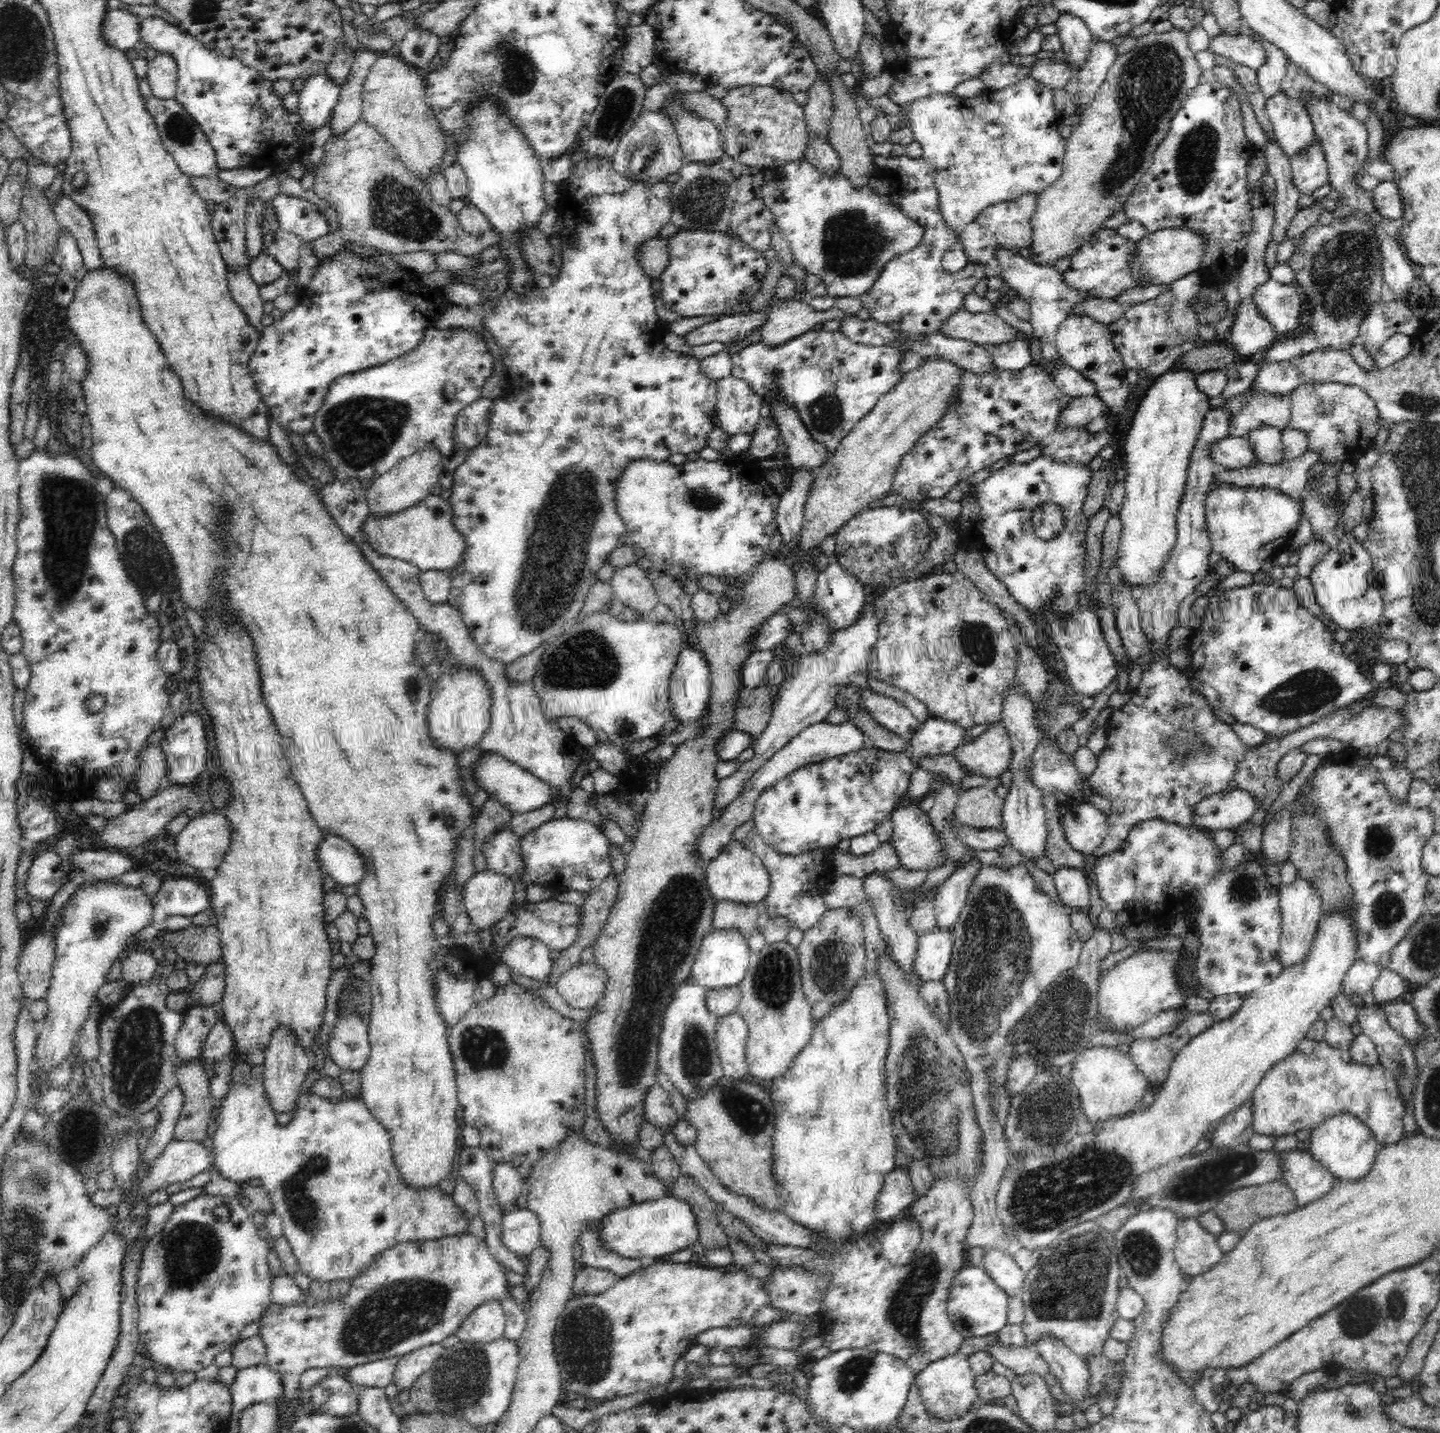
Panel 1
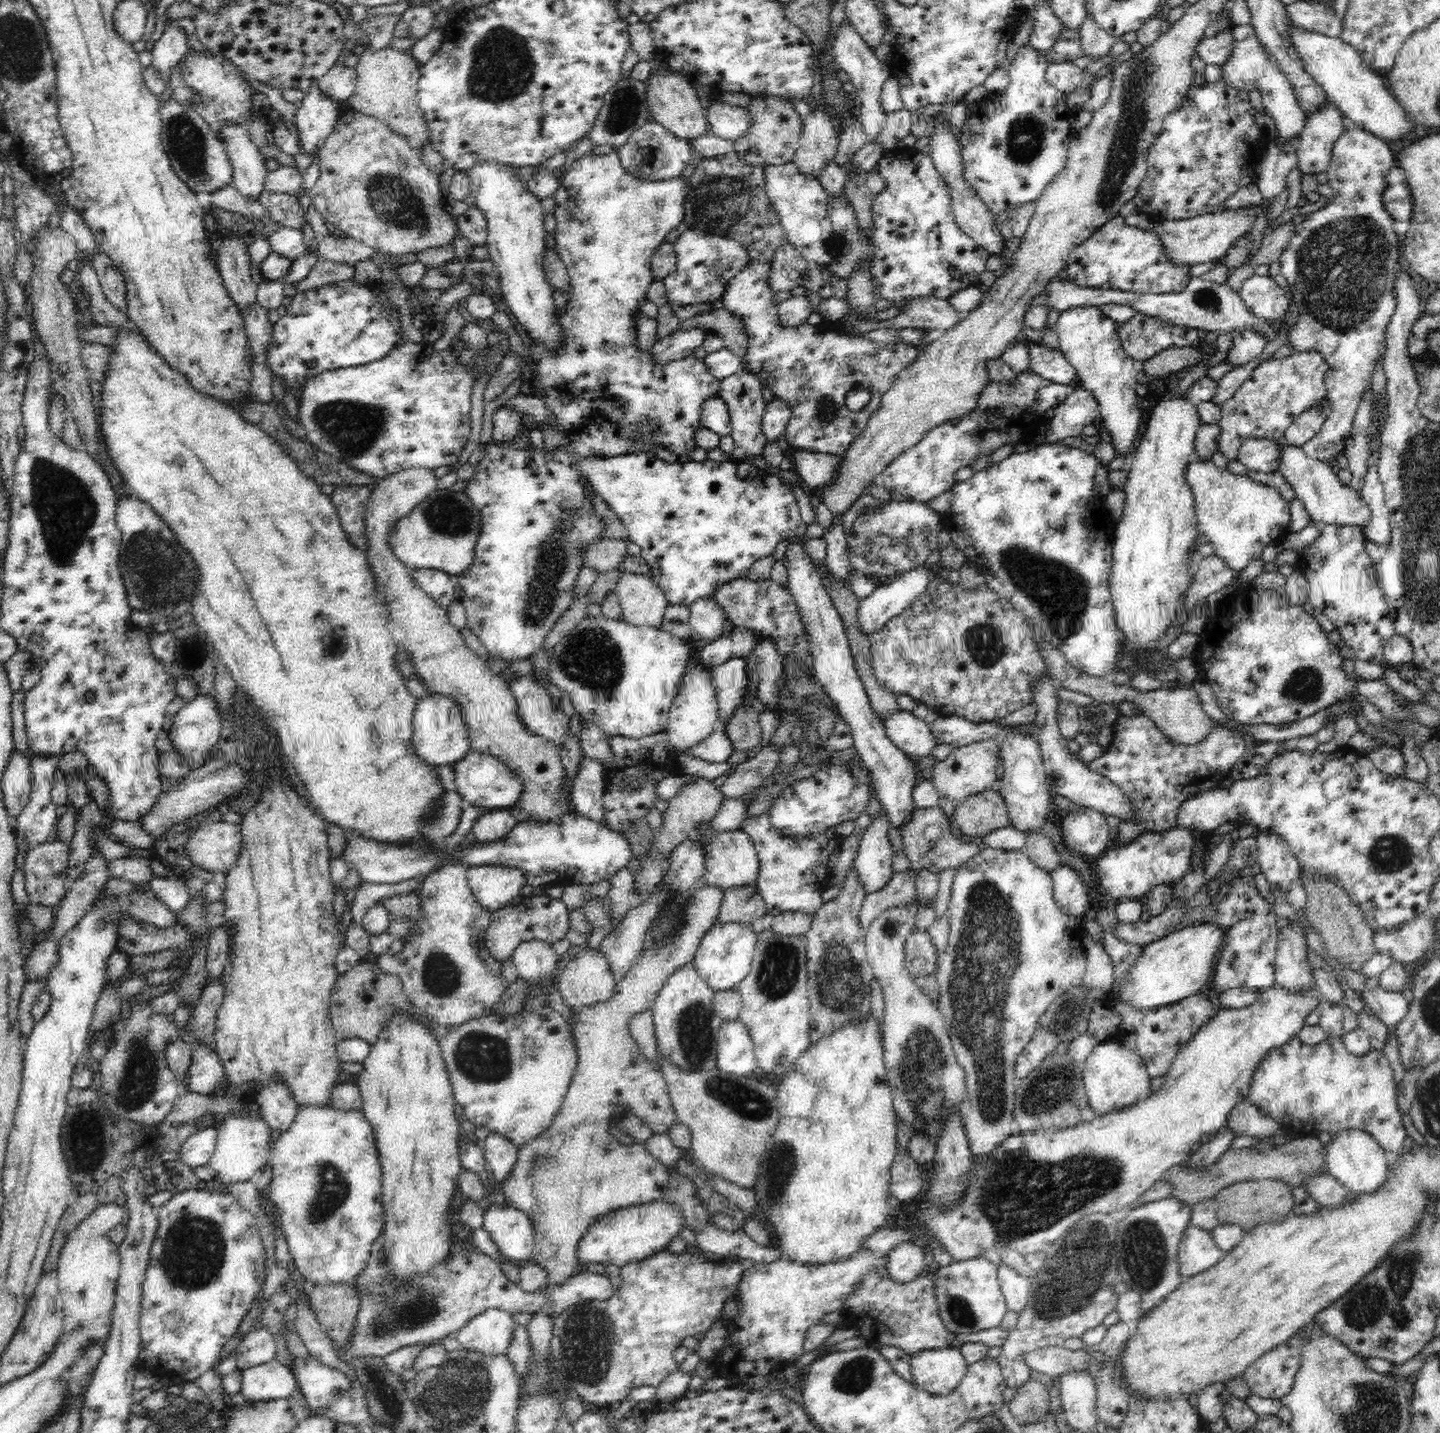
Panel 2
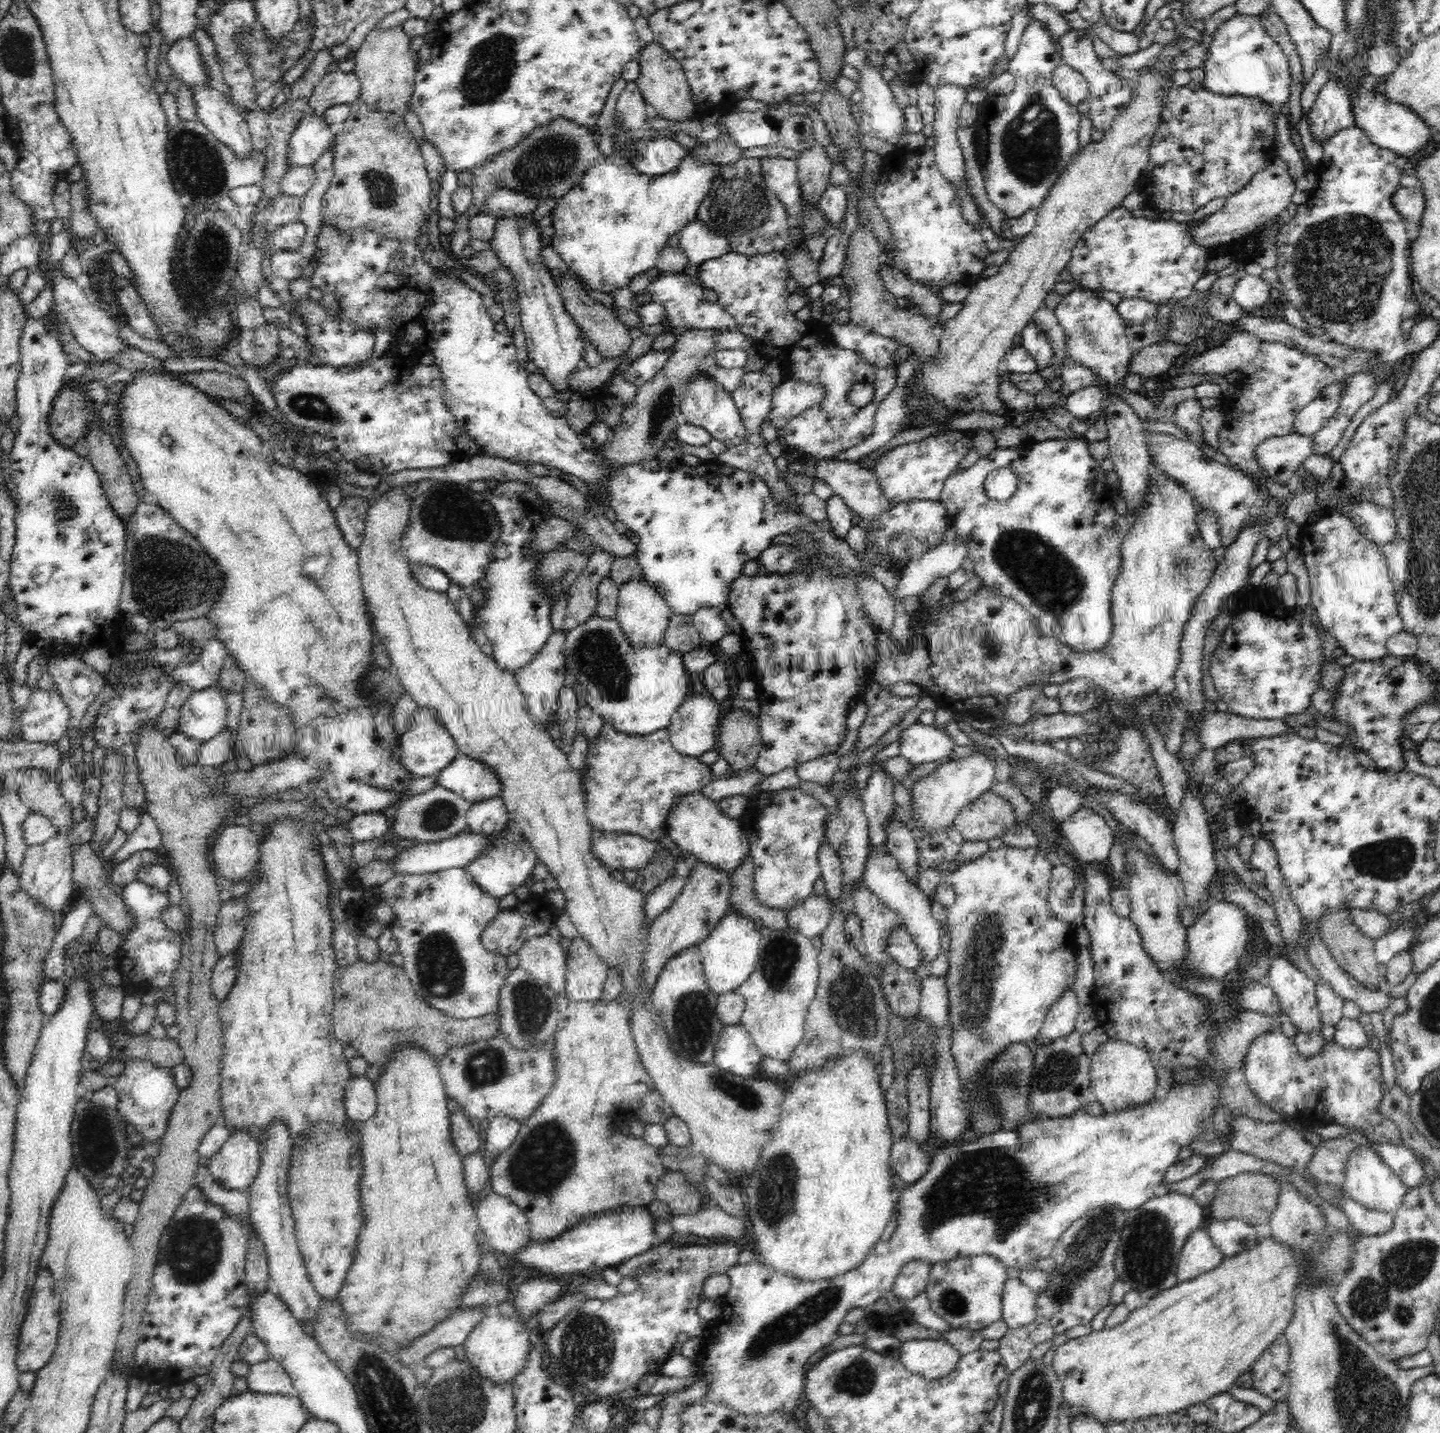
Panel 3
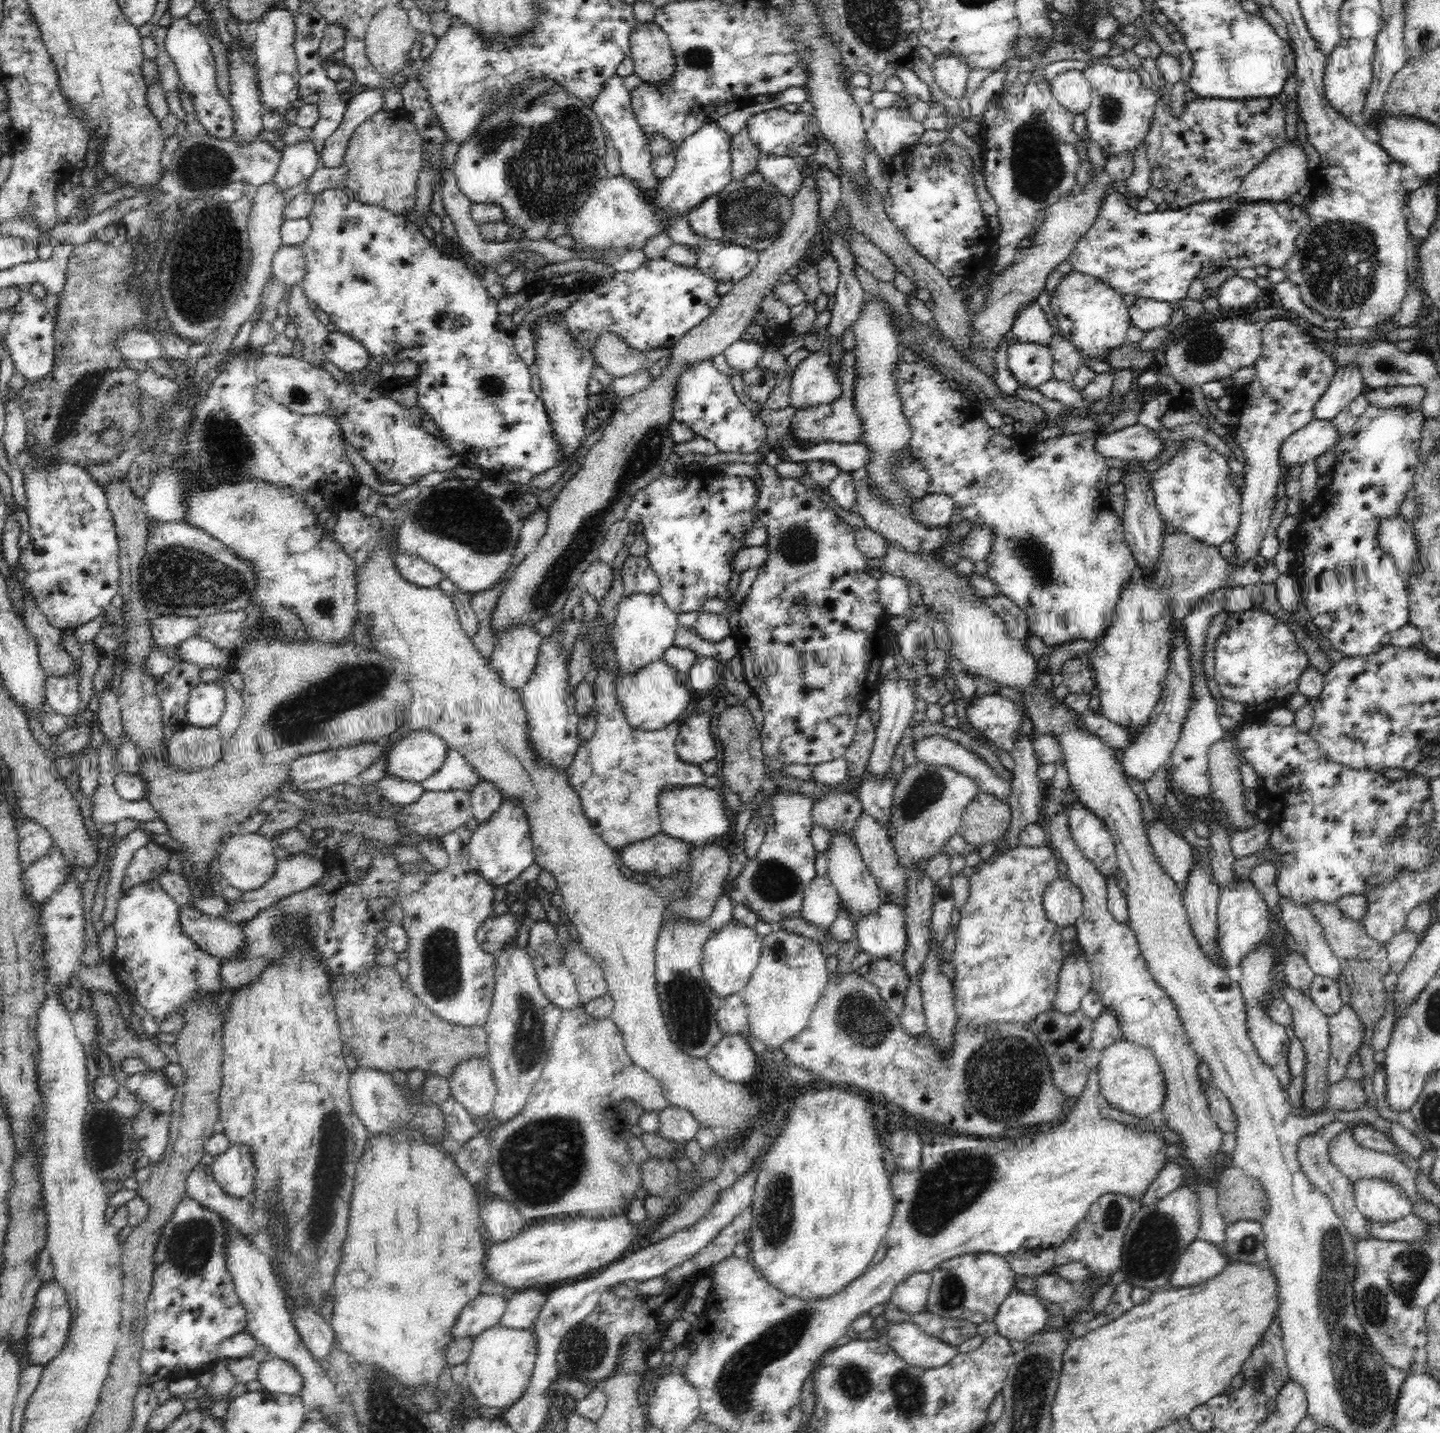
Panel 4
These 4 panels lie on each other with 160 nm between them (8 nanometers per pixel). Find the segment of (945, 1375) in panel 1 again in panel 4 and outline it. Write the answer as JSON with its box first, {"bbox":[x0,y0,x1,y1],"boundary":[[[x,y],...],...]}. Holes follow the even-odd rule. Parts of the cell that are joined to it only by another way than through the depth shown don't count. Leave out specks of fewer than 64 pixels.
{"bbox":[885,1321,958,1369],"boundary":[[[914,1321],[889,1325],[885,1340],[906,1363],[924,1369],[940,1368],[958,1354],[956,1347],[930,1336]]]}

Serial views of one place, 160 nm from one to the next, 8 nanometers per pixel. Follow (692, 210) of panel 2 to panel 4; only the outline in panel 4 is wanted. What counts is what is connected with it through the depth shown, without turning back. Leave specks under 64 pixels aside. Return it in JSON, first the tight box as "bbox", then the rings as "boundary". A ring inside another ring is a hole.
{"bbox":[716,172,792,252],"boundary":[[[758,172],[741,182],[732,180],[716,195],[722,205],[720,221],[724,225],[724,240],[755,252],[762,252],[768,248],[768,238],[777,238],[778,232],[784,228],[792,214],[791,198],[779,193]]]}

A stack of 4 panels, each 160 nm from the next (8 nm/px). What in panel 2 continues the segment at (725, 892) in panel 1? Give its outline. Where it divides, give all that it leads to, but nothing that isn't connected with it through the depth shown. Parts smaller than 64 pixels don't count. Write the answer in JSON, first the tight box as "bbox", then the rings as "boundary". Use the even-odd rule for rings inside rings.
{"bbox":[689,821,760,890],"boundary":[[[710,821],[698,824],[689,834],[690,840],[697,840],[703,844],[706,860],[706,872],[703,874],[703,877],[707,884],[726,890],[747,885],[751,882],[755,883],[755,876],[758,874],[758,870],[760,870],[760,860],[758,851],[754,843],[752,843],[750,836],[741,828],[738,830],[710,833],[708,831],[708,824],[710,824]]]}

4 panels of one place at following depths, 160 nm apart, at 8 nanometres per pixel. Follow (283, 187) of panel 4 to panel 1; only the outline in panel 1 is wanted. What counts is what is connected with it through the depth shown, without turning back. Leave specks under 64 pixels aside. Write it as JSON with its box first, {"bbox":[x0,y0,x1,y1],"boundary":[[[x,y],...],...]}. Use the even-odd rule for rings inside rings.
{"bbox":[298,72,340,131],"boundary":[[[324,72],[308,78],[304,82],[302,90],[299,91],[298,117],[304,123],[310,125],[312,131],[318,130],[331,122],[334,108],[338,102],[340,84],[336,84],[329,79]]]}

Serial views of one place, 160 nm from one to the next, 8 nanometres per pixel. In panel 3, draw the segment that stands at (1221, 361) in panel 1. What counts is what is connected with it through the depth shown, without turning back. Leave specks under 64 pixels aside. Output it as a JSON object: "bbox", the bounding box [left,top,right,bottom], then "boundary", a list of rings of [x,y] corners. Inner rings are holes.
{"bbox":[1130,342,1186,379],"boundary":[[[1160,342],[1144,346],[1130,360],[1130,373],[1158,379],[1163,372],[1167,372],[1182,352],[1186,352],[1186,345],[1178,342]]]}

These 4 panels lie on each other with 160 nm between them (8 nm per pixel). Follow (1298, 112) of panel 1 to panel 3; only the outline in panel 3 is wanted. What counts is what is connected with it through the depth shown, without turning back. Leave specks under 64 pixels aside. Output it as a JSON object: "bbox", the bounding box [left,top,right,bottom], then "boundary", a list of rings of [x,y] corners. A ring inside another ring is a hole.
{"bbox":[1201,14,1293,109],"boundary":[[[1235,14],[1229,20],[1218,24],[1218,28],[1213,33],[1212,42],[1207,48],[1207,57],[1202,67],[1201,88],[1210,92],[1224,96],[1240,95],[1260,98],[1277,109],[1288,103],[1290,84],[1293,81],[1288,57],[1286,57],[1280,45],[1266,33],[1262,21],[1257,16]]]}

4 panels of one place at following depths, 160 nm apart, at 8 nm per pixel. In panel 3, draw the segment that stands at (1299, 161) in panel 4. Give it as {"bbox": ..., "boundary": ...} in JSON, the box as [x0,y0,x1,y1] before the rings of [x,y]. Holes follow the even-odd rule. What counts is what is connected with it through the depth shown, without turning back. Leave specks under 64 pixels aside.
{"bbox":[1190,156,1296,251],"boundary":[[[1280,156],[1265,160],[1264,170],[1254,174],[1252,180],[1239,192],[1230,195],[1223,207],[1213,214],[1206,215],[1201,220],[1190,222],[1190,233],[1197,241],[1197,244],[1205,250],[1215,249],[1219,251],[1237,240],[1243,239],[1248,234],[1254,233],[1276,218],[1286,213],[1286,206],[1290,204],[1292,194],[1296,192],[1295,179],[1290,175],[1286,161]]]}

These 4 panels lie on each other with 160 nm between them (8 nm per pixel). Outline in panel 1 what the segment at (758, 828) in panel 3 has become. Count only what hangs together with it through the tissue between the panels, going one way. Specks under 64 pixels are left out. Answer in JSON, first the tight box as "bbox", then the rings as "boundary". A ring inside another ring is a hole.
{"bbox":[743,828,834,931],"boundary":[[[753,828],[743,840],[744,847],[754,852],[770,875],[770,888],[766,896],[759,902],[760,912],[766,912],[770,917],[785,916],[793,924],[794,928],[807,931],[810,930],[821,916],[827,911],[826,903],[823,900],[825,887],[833,880],[834,873],[826,856],[828,851],[834,848],[820,849],[787,855],[775,851],[760,836],[760,833]]]}

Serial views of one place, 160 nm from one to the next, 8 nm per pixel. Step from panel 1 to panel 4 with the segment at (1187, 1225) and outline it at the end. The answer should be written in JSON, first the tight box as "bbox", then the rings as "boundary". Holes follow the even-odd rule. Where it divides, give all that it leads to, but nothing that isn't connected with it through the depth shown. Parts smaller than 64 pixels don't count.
{"bbox":[1169,1239,1228,1288],"boundary":[[[1196,1239],[1191,1242],[1175,1264],[1169,1287],[1188,1288],[1218,1276],[1228,1264],[1228,1258],[1210,1242]]]}

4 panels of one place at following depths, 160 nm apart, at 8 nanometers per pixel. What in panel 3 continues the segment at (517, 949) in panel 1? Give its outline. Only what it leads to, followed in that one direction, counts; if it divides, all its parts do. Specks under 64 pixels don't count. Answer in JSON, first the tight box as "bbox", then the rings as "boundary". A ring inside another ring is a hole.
{"bbox":[517,934,566,995],"boundary":[[[550,934],[529,938],[517,950],[519,967],[532,975],[542,986],[566,995],[566,956],[559,941]]]}

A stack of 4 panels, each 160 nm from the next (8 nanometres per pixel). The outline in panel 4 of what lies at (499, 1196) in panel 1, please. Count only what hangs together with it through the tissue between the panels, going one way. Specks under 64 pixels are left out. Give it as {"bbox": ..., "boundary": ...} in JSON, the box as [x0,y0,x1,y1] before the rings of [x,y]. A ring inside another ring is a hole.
{"bbox":[484,941,563,1126],"boundary":[[[516,941],[504,943],[495,959],[493,1002],[484,1027],[488,1033],[487,1058],[498,1088],[493,1111],[500,1126],[526,1106],[528,1096],[547,1064],[548,1051],[563,1010],[544,996],[530,955],[524,947]]]}

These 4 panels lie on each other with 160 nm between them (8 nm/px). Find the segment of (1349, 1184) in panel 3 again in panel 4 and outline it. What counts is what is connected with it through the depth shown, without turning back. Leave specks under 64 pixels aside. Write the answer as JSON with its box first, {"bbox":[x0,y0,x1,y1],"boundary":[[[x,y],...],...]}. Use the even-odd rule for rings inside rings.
{"bbox":[1351,1178,1412,1222],"boundary":[[[1362,1178],[1351,1184],[1358,1211],[1369,1222],[1394,1222],[1412,1213],[1412,1204],[1401,1186],[1389,1180]]]}

